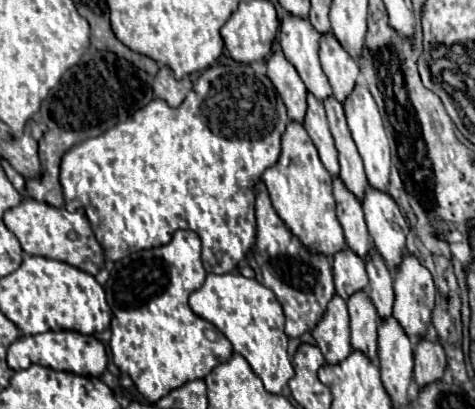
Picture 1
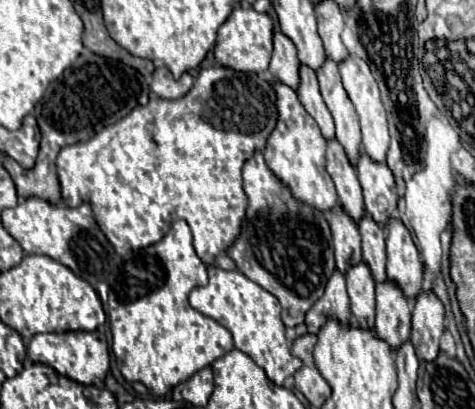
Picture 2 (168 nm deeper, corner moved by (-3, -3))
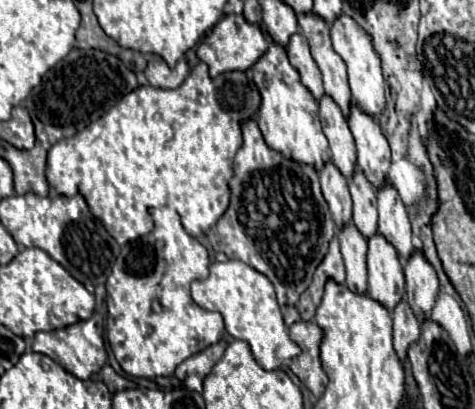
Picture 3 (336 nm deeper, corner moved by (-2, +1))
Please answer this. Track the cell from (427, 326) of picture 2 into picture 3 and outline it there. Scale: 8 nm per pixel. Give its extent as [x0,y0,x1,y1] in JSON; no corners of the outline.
[404,250,438,320]

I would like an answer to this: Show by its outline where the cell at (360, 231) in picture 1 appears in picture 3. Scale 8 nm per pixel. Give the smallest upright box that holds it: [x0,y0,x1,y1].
[318,94,356,178]

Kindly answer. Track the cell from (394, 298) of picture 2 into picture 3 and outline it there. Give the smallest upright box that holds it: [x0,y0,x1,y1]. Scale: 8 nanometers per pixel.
[368,232,404,310]

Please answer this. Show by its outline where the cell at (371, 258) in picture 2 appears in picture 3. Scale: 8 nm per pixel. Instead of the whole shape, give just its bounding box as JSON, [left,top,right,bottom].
[348,168,378,238]

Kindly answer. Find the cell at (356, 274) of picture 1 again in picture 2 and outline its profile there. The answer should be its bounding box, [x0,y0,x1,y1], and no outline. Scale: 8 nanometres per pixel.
[327,206,363,274]

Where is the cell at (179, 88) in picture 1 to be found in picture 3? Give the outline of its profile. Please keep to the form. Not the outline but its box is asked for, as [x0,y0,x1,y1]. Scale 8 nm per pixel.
[144,54,188,88]

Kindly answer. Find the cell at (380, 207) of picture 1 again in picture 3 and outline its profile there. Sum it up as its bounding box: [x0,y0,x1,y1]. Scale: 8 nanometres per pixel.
[348,100,390,188]

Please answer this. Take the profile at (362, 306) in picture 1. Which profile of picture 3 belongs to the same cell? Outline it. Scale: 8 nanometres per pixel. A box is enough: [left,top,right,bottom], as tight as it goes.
[336,224,368,294]

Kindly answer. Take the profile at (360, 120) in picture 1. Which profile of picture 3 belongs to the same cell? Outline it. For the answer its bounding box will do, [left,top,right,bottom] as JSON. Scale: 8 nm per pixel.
[330,14,384,118]

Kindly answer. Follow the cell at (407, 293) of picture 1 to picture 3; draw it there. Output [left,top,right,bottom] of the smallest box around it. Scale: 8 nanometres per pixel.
[376,180,414,258]

